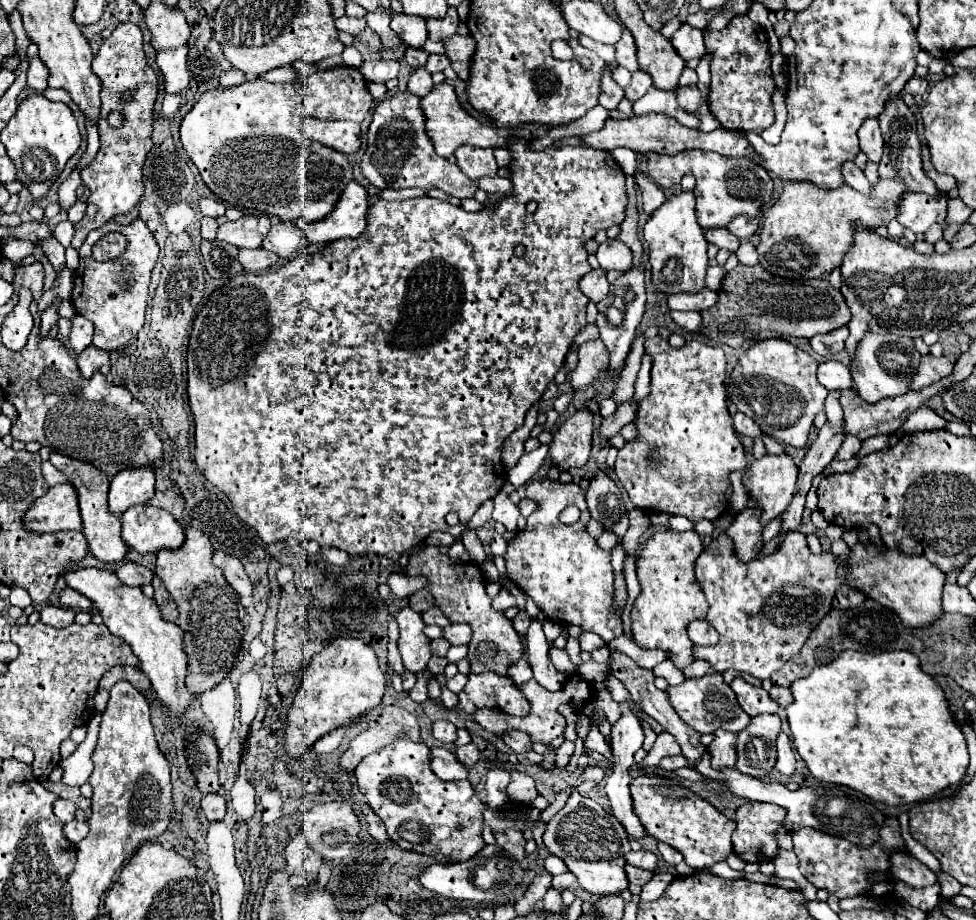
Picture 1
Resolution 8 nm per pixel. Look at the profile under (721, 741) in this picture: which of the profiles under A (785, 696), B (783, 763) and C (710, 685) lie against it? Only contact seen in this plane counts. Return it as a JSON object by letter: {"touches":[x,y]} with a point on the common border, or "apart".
{"A":"apart","B":"apart","C":{"touches":[725,730]}}

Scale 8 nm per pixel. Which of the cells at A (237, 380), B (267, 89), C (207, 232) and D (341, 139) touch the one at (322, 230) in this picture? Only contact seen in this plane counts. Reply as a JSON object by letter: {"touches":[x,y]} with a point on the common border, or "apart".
{"A":{"touches":[351,237]},"B":{"touches":[328,212]},"C":"apart","D":"apart"}

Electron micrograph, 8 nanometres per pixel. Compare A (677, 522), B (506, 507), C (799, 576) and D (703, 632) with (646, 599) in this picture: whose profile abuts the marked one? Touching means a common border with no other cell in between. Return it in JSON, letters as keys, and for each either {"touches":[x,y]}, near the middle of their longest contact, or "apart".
{"A":{"touches":[679,531]},"B":"apart","C":{"touches":[700,585]},"D":{"touches":[687,631]}}

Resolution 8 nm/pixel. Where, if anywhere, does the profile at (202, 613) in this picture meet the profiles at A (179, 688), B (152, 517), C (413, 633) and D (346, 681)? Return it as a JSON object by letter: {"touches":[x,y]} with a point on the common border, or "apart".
{"A":{"touches":[187,660]},"B":{"touches":[177,547]},"C":"apart","D":"apart"}

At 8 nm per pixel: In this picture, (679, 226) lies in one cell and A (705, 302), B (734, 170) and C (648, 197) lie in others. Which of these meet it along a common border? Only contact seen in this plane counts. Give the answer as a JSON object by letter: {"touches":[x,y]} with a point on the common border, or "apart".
{"A":{"touches":[687,293]},"B":{"touches":[695,212]},"C":{"touches":[656,208]}}

